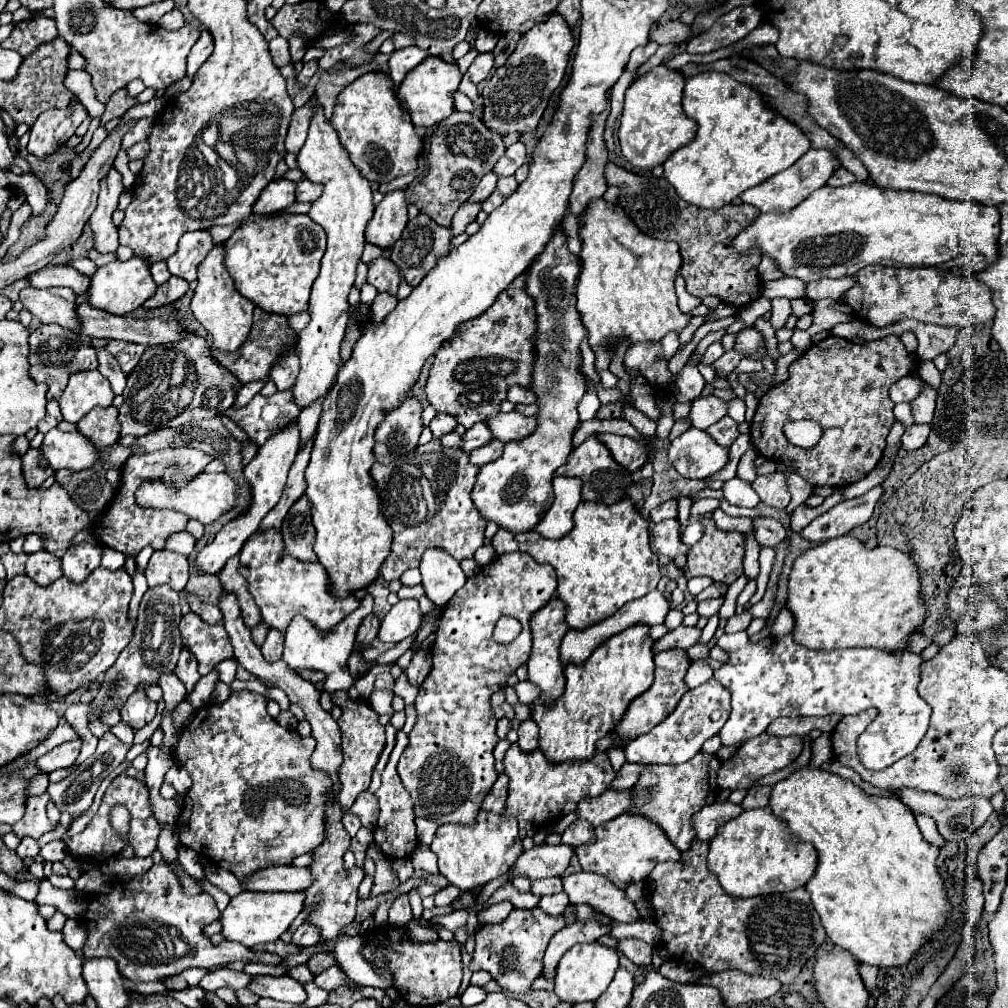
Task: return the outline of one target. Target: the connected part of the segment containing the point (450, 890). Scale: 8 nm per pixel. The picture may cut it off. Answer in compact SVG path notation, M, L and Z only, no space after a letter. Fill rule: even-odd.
M450 884L444 889L441 889L439 893L435 893L433 897L435 897L435 903L439 903L439 905L449 905L449 901L457 899L459 895L461 895L461 889L457 889L457 887Z

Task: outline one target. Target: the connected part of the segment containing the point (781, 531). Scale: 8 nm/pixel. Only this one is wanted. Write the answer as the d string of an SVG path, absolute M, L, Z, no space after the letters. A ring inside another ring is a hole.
M755 517L753 533L761 549L763 547L775 549L785 539L785 527L777 519L771 519L771 517Z

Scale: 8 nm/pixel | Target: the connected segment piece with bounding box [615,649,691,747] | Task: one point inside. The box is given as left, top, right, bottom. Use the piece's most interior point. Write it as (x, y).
(659, 700)

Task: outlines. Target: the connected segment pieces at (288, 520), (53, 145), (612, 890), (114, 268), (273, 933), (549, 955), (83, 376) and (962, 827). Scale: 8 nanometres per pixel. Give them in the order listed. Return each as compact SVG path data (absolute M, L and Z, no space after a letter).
M303 495L287 513L281 527L285 553L299 559L299 561L317 561L317 555L313 551L315 543L315 527L311 523L309 513L309 501Z
M73 101L73 105L65 109L47 109L39 115L35 125L31 127L31 139L27 149L37 157L45 157L61 147L75 129L87 119L87 111L81 103Z
M573 873L563 877L563 891L569 897L571 905L589 903L601 909L601 913L609 913L613 921L631 923L639 919L635 905L625 897L625 891L617 889L605 877L597 877L595 873Z
M133 257L129 261L113 261L105 267L99 267L97 273L91 277L91 287L89 287L89 305L103 309L113 315L129 315L137 307L141 307L157 289L157 283L151 277L149 267L143 263L143 259Z
M241 891L231 897L229 905L219 917L221 935L229 941L239 941L245 947L255 947L261 943L277 941L281 933L291 925L291 921L301 913L305 895L303 893L253 893Z
M597 921L589 923L589 925L581 925L581 923L573 923L569 927L563 927L561 931L555 933L555 937L551 939L545 957L543 957L543 973L541 977L553 981L555 979L555 967L561 961L561 957L577 943L593 943L597 941L601 935L609 933L609 925L601 927L597 925Z
M79 371L69 377L69 385L59 399L63 421L79 423L93 407L109 407L113 389L99 371Z
M901 789L897 791L899 799L913 811L913 813L925 813L937 821L937 829L947 841L961 841L967 839L975 829L979 829L987 817L993 813L993 807L989 799L985 797L961 797L961 799L945 799L941 795L931 795L931 793L921 793L915 789Z

